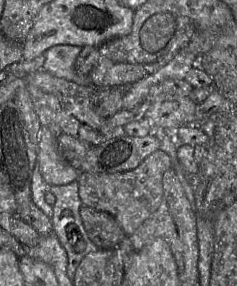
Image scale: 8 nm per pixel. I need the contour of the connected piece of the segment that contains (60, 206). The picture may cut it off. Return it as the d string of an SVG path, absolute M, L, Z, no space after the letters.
M78 180L66 185L50 186L49 192L56 197L51 218L52 224L61 222L61 216L69 217L72 214L77 231L85 233L86 230L80 216L80 208L83 204L79 196Z

